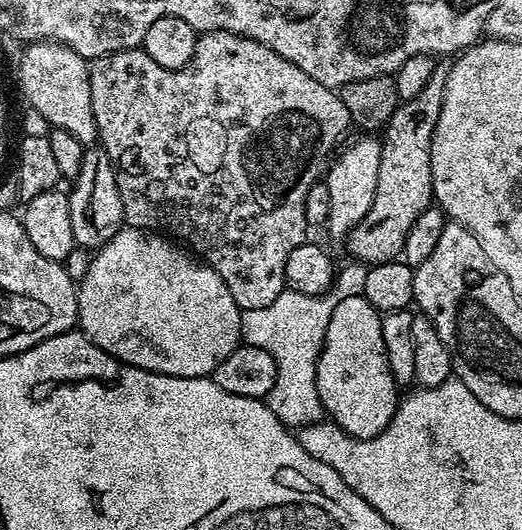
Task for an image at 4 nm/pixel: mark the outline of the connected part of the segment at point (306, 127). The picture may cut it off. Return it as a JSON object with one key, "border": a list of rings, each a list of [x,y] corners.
{"border":[[[229,31],[198,34],[193,59],[189,59],[189,63],[180,69],[161,67],[161,63],[149,59],[142,47],[120,53],[106,53],[103,57],[94,58],[89,68],[93,119],[99,132],[97,141],[109,155],[115,168],[117,191],[121,191],[124,222],[133,229],[146,229],[180,242],[188,241],[183,243],[190,246],[213,271],[217,271],[221,279],[225,279],[229,295],[233,295],[240,310],[269,307],[269,303],[273,303],[273,299],[277,299],[285,291],[285,259],[289,259],[289,254],[305,241],[303,229],[308,228],[305,219],[305,195],[309,195],[309,187],[313,187],[320,180],[329,158],[336,152],[335,144],[342,139],[343,132],[352,128],[350,113],[345,109],[340,94],[317,83],[317,79],[305,75],[305,71],[289,63],[289,59],[281,59],[281,55],[265,47],[265,43],[257,43]]]}

